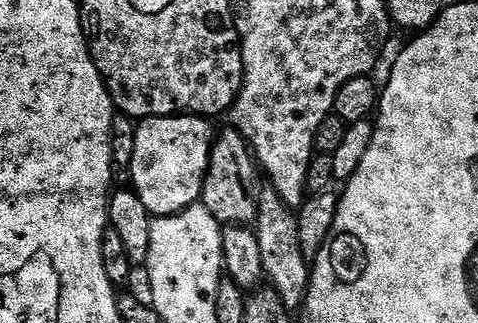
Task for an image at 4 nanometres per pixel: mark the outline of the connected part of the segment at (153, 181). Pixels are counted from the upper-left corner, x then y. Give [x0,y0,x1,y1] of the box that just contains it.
[129,115,216,218]

